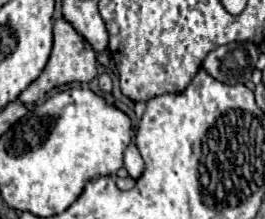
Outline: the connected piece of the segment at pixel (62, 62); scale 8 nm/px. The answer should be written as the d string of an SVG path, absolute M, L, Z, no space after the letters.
M55 20L53 24L53 52L51 58L45 66L45 70L41 72L41 76L31 82L27 86L27 90L21 92L19 100L23 104L33 104L41 98L45 98L45 94L61 84L69 84L69 82L91 82L97 76L97 58L95 58L95 50L91 48L91 44L79 34L75 32L75 28L67 22L67 20Z

